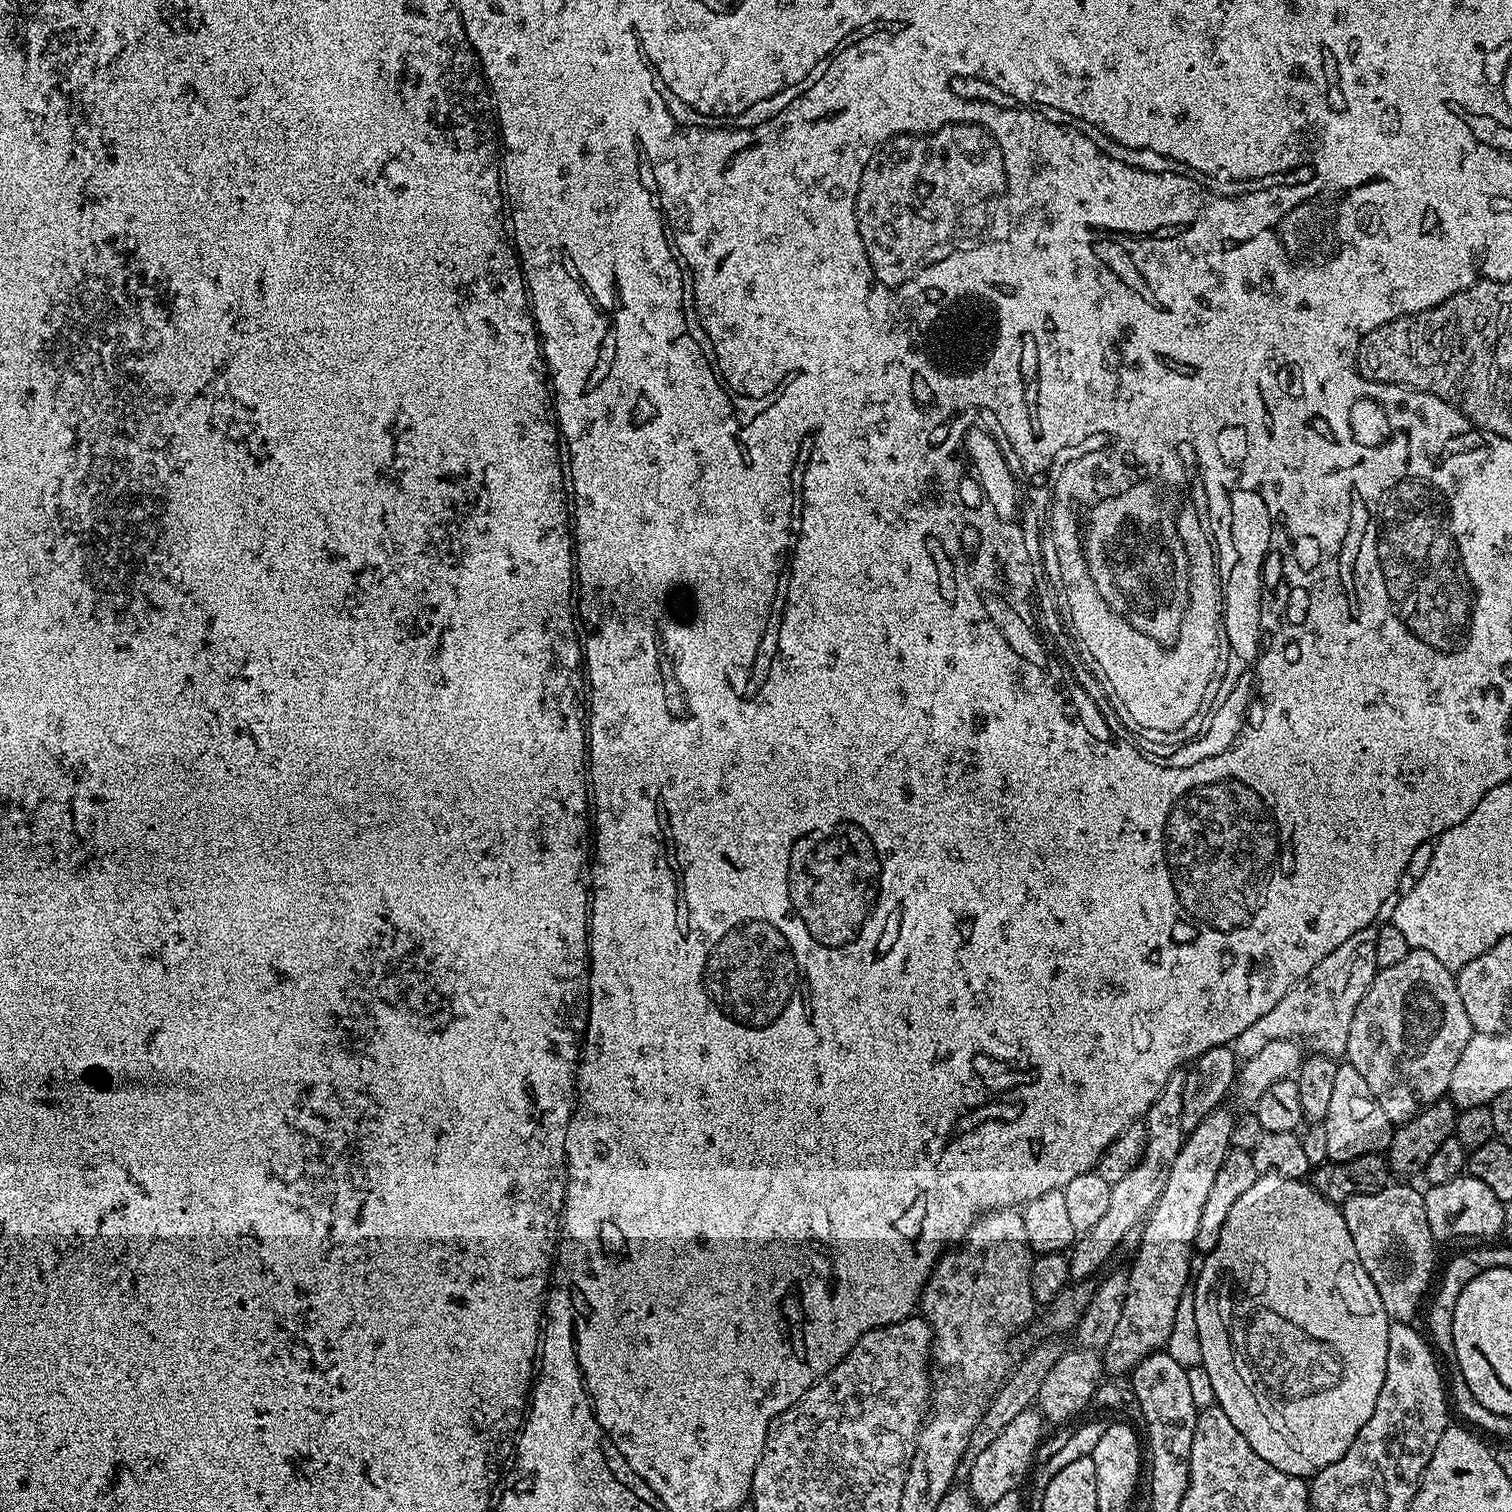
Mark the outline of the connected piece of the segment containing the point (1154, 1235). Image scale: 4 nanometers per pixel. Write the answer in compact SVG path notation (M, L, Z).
M1224 1106L1215 1108L1206 1114L1206 1118L1202 1118L1202 1122L1198 1122L1198 1126L1194 1126L1192 1132L1185 1135L1184 1145L1170 1166L1170 1178L1158 1202L1143 1221L1140 1243L1135 1249L1136 1257L1132 1260L1132 1268L1127 1269L1128 1289L1126 1302L1122 1306L1122 1319L1102 1352L1104 1367L1109 1373L1131 1373L1139 1360L1152 1352L1161 1351L1176 1328L1176 1311L1180 1308L1184 1287L1187 1284L1189 1287L1193 1271L1188 1259L1194 1256L1192 1243L1194 1234L1198 1234L1198 1218L1202 1218L1202 1210L1210 1195L1210 1186L1214 1186L1218 1169L1222 1162L1226 1162L1228 1153L1233 1151L1230 1130L1236 1116L1226 1109Z

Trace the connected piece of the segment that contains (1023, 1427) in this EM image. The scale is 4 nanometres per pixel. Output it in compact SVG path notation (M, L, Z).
M1035 1407L1022 1410L978 1458L974 1458L970 1474L966 1477L966 1487L972 1493L972 1497L977 1505L987 1506L994 1502L999 1502L1001 1498L1006 1498L1006 1494L1017 1491L1021 1486L1020 1483L1029 1479L1033 1471L1034 1463L1032 1459L1036 1456L1036 1451L1040 1448L1040 1439L1044 1436L1046 1421L1043 1414Z

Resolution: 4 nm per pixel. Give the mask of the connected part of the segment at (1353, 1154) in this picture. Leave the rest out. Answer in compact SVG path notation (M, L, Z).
M1347 1062L1336 1065L1334 1091L1330 1093L1330 1110L1326 1110L1323 1125L1326 1130L1328 1160L1338 1162L1346 1162L1371 1152L1383 1153L1392 1141L1394 1131L1392 1120L1386 1118L1386 1110L1378 1106L1378 1098L1374 1098L1370 1086L1366 1086L1366 1078L1362 1078L1362 1074L1358 1074L1358 1070L1354 1070L1354 1066Z

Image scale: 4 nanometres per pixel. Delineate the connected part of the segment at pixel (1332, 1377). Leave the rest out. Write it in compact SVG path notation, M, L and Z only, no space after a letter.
M1265 1172L1257 1175L1254 1186L1250 1186L1250 1190L1246 1190L1246 1194L1242 1194L1242 1198L1238 1198L1238 1202L1234 1202L1229 1216L1226 1217L1226 1226L1222 1226L1222 1238L1218 1238L1218 1246L1213 1252L1207 1253L1203 1260L1204 1265L1201 1266L1200 1273L1198 1273L1198 1268L1194 1276L1196 1293L1192 1296L1192 1324L1196 1327L1196 1344L1200 1347L1200 1360L1204 1363L1204 1372L1208 1375L1212 1396L1216 1399L1213 1400L1215 1407L1221 1408L1226 1414L1226 1418L1230 1418L1230 1422L1234 1422L1238 1434L1242 1434L1242 1438L1246 1438L1246 1442L1250 1442L1250 1450L1254 1450L1254 1454L1258 1454L1258 1458L1270 1462L1270 1466L1274 1466L1274 1470L1282 1470L1282 1474L1291 1476L1305 1478L1315 1476L1317 1472L1330 1466L1330 1462L1338 1462L1346 1454L1346 1450L1350 1450L1350 1442L1354 1442L1354 1438L1358 1438L1358 1430L1362 1430L1362 1426L1366 1426L1366 1422L1370 1422L1370 1414L1374 1414L1374 1406L1378 1406L1378 1394L1382 1391L1382 1378L1386 1378L1386 1338L1390 1321L1386 1314L1386 1306L1382 1306L1382 1298L1378 1298L1378 1290L1374 1290L1374 1282L1370 1282L1370 1274L1366 1274L1366 1266L1362 1266L1362 1262L1358 1258L1358 1250L1354 1250L1354 1238L1350 1238L1350 1230L1346 1230L1346 1218L1343 1211L1326 1198L1322 1198L1322 1194L1318 1194L1318 1190L1314 1190L1311 1183L1294 1178L1282 1178L1273 1172Z

